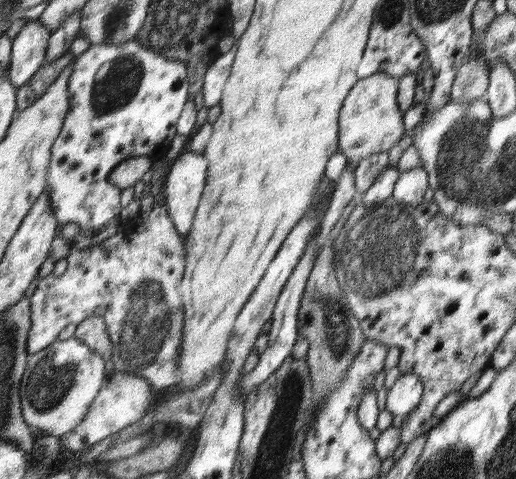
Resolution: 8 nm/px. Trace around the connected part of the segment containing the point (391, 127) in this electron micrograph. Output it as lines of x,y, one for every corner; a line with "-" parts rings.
383,72
358,81
355,92
346,96
347,104
342,105
343,116
339,118
339,150
349,162
356,164
375,153
389,151
406,134
405,117
399,110
398,102
398,84
401,80

